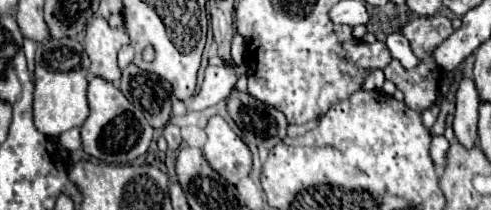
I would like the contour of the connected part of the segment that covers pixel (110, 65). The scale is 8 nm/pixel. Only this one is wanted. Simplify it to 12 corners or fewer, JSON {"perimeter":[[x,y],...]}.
{"perimeter":[[103,17],[87,25],[91,75],[117,85],[117,51],[129,43],[125,27]]}

